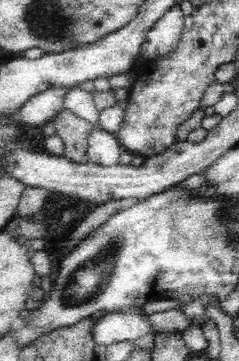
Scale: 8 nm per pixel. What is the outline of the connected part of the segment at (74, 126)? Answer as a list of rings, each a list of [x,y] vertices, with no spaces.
[[[64,107],[51,123],[55,127],[56,136],[64,142],[66,152],[63,156],[74,162],[88,162],[86,152],[89,147],[90,131],[97,126],[90,123],[90,119],[78,117]]]

